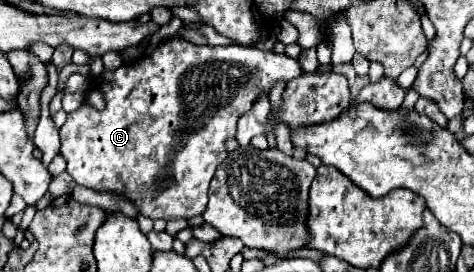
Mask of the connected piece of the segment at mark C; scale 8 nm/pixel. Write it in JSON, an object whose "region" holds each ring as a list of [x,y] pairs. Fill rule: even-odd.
{"region":[[[170,39],[166,43],[160,43],[148,57],[140,57],[136,61],[130,61],[130,63],[124,63],[122,67],[118,69],[104,69],[100,73],[100,77],[96,77],[92,81],[92,85],[96,89],[100,89],[100,93],[104,95],[104,103],[106,107],[102,111],[96,111],[88,101],[68,113],[68,119],[66,123],[60,127],[60,141],[62,141],[62,147],[60,147],[60,155],[66,159],[68,167],[66,171],[70,173],[70,177],[82,185],[82,187],[88,187],[88,189],[94,189],[98,193],[118,193],[126,199],[130,199],[138,213],[144,215],[144,217],[150,217],[152,221],[156,219],[164,219],[164,221],[174,221],[174,219],[190,219],[194,215],[202,215],[204,209],[206,209],[206,203],[208,203],[208,185],[214,177],[214,171],[216,167],[228,157],[228,149],[226,149],[226,141],[230,137],[236,137],[236,121],[238,117],[248,111],[248,107],[252,107],[252,103],[258,99],[260,93],[268,93],[272,89],[272,85],[276,81],[290,81],[294,77],[300,77],[304,71],[300,69],[298,61],[296,59],[290,59],[286,57],[284,53],[276,53],[276,51],[262,51],[258,47],[244,47],[244,45],[228,45],[228,47],[212,47],[212,45],[194,45],[186,39]]]}

